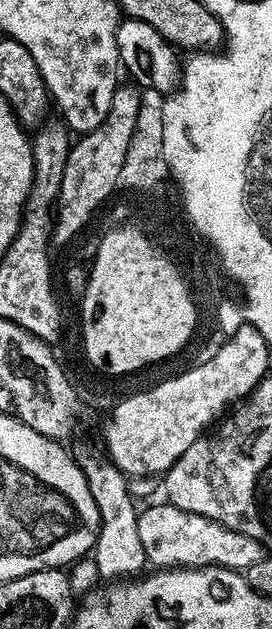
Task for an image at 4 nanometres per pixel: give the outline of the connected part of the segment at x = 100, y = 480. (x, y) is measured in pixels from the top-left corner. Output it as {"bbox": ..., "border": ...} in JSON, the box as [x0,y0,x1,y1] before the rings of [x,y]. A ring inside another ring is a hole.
{"bbox":[76,450,148,580],"border":[[[86,450],[76,458],[78,466],[88,480],[88,492],[92,492],[92,500],[96,500],[96,508],[100,512],[98,538],[94,542],[92,559],[94,558],[99,572],[106,580],[126,580],[131,576],[141,575],[148,566],[144,544],[140,544],[140,510],[139,507],[134,507],[134,498],[130,495],[129,484],[126,483],[129,482],[127,475],[117,470],[109,457],[99,454]]]}

